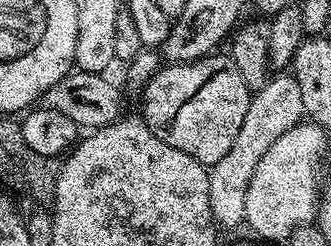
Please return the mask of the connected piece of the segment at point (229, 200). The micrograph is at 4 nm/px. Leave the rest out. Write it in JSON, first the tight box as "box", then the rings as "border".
{"box":[208,73,304,229],"border":[[[291,73],[272,76],[269,82],[250,96],[247,114],[243,117],[242,128],[239,129],[230,152],[222,160],[212,164],[209,170],[208,185],[213,189],[213,207],[219,215],[220,222],[231,229],[240,228],[244,224],[241,213],[243,213],[245,184],[251,181],[255,166],[259,165],[260,158],[271,149],[272,143],[276,142],[277,138],[283,137],[295,124],[302,122],[304,115],[303,96],[300,94],[299,83]]]}

